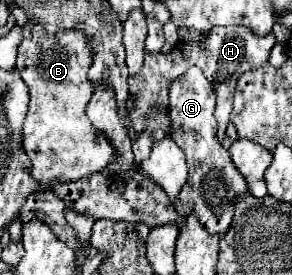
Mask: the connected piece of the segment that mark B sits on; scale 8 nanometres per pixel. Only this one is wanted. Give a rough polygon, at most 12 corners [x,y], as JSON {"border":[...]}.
{"border":[[28,22],[16,68],[40,188],[120,158],[86,116],[84,30]]}

